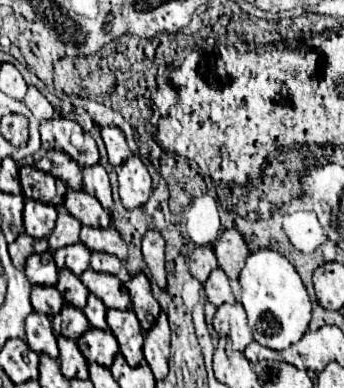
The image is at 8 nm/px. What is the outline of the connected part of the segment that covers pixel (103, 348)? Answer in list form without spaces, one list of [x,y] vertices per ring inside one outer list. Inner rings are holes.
[[[87,329],[83,337],[77,341],[81,353],[87,357],[87,361],[95,361],[103,367],[109,367],[113,363],[115,353],[119,351],[119,345],[115,341],[115,335],[109,329]]]

